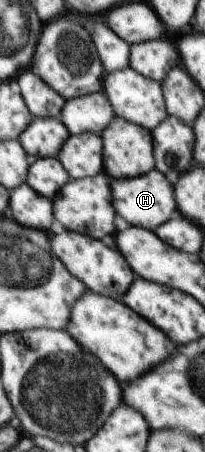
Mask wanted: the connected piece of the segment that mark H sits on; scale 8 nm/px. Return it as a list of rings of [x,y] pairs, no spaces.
[[[156,167],[145,175],[131,179],[110,179],[111,199],[121,225],[137,226],[155,231],[161,223],[171,219],[175,211],[173,183]]]

